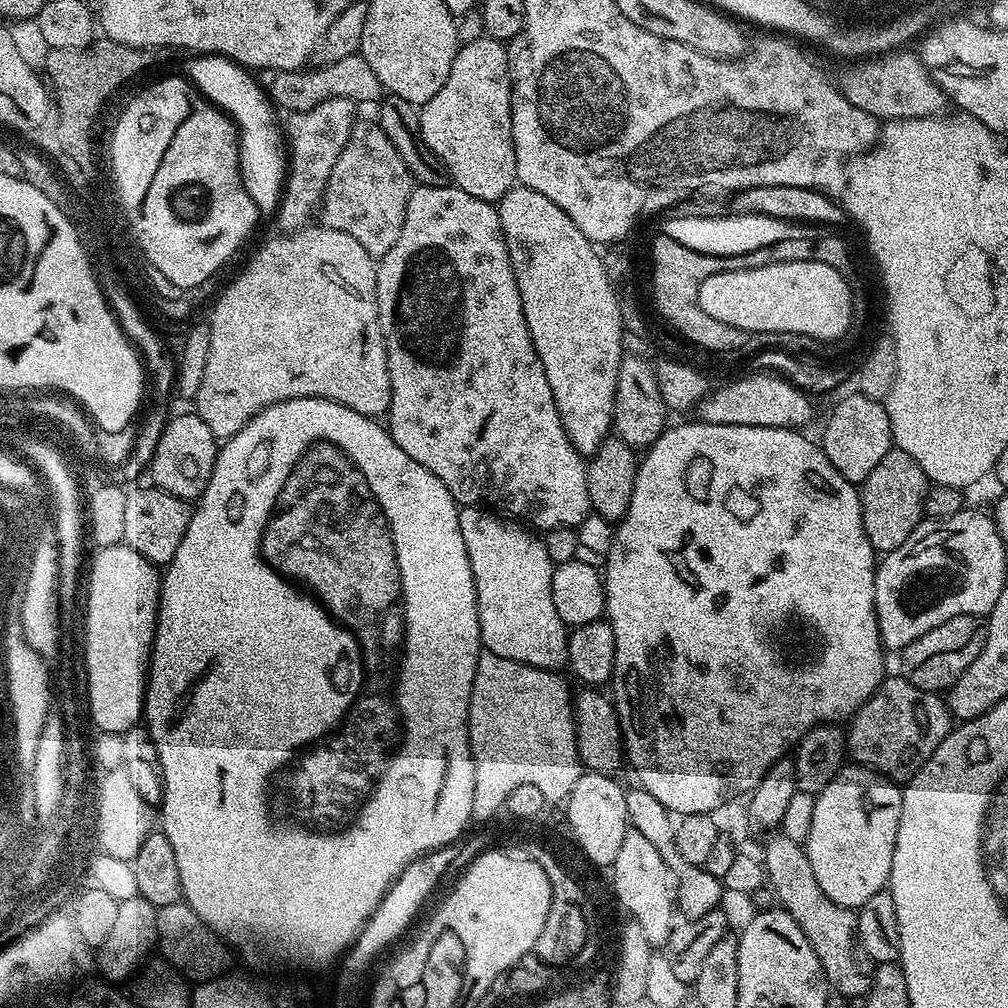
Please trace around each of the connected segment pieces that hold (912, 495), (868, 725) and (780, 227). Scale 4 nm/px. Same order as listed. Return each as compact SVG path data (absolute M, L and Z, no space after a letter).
M893 446L891 450L870 470L863 484L859 485L860 505L862 506L862 526L870 546L877 553L887 554L894 551L925 519L924 499L928 493L928 475L902 449Z
M889 675L881 680L872 697L857 710L855 716L851 717L846 728L846 752L851 759L852 756L856 759L853 761L857 765L873 769L880 775L887 776L889 780L907 782L928 761L930 754L938 750L938 746L952 731L954 717L949 712L943 695L923 692L918 686L904 679L903 675L895 675Z
M746 214L738 216L672 216L660 224L659 231L665 236L674 238L674 242L682 242L682 246L690 246L690 250L698 250L711 256L742 255L771 246L786 238L818 238L822 235L819 227L810 224L794 224L791 220L770 218L766 214Z

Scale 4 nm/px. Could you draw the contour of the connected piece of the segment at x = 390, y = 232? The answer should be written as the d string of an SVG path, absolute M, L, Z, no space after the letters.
M357 122L342 154L338 154L338 162L334 162L334 170L330 170L318 209L319 223L350 234L350 238L359 242L362 250L373 258L385 256L390 246L398 242L398 234L402 234L402 222L406 222L406 206L413 187L406 162L402 162L398 150L394 150L394 142L386 138L379 123Z

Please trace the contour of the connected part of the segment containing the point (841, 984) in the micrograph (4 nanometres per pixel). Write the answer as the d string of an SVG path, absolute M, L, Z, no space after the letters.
M779 830L773 831L772 836L764 844L762 865L766 873L767 883L772 883L776 891L779 907L802 926L810 946L814 946L814 954L824 967L824 976L829 985L836 988L844 996L857 996L863 998L868 995L872 979L876 973L876 964L862 950L862 942L858 934L857 909L838 906L838 902L830 902L822 886L818 886L818 877L810 866L810 858L805 845L786 838L786 834Z

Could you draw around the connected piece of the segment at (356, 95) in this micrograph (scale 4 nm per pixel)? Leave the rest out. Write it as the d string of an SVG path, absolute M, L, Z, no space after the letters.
M360 55L350 58L342 58L333 64L323 64L311 69L313 72L307 76L307 71L297 70L295 72L279 72L273 68L259 69L258 79L261 88L268 93L269 100L277 109L285 113L304 112L310 105L317 104L323 100L333 100L334 98L346 98L355 100L357 105L375 105L381 99L384 87L382 82L378 82L378 74L370 70L370 62Z

